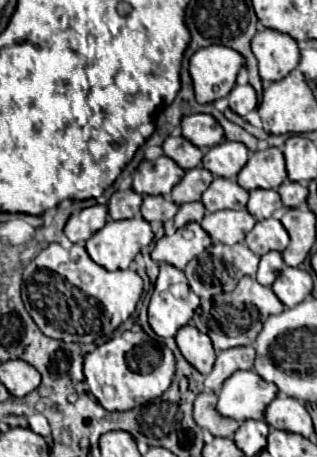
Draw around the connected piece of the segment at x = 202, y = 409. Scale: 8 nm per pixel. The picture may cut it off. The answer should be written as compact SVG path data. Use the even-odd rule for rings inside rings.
M214 392L198 394L194 400L194 422L200 428L210 430L212 436L232 438L240 424L236 420L222 420L222 416L218 416L218 412L214 412L216 402L218 402L218 396Z

